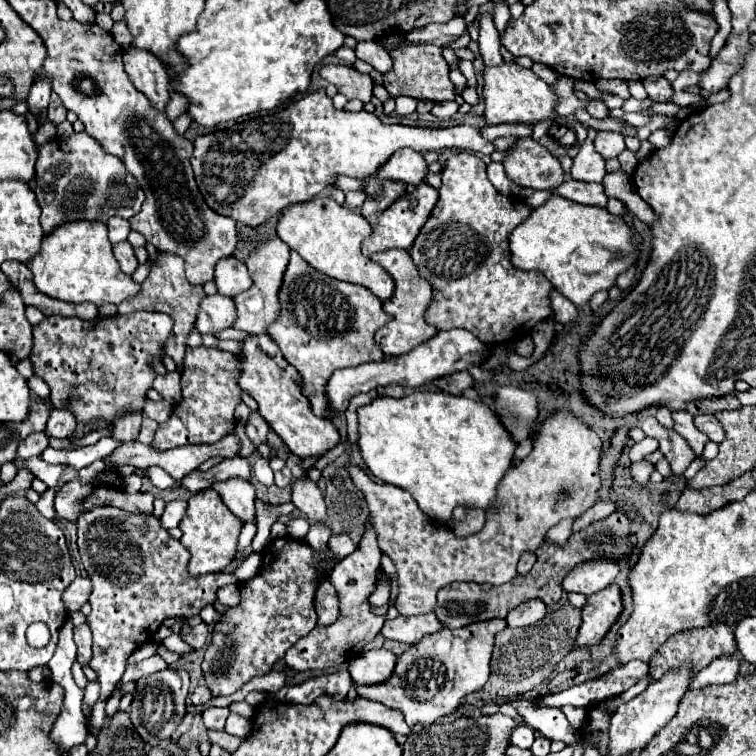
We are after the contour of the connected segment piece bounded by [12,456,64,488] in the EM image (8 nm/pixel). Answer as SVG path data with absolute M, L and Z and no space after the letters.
M36 456L36 458L26 458L26 460L14 458L12 462L16 464L18 470L22 470L22 468L30 470L30 472L32 472L38 480L42 480L48 488L52 488L52 486L58 484L58 478L60 478L60 474L62 474L62 470L64 470L64 466L50 466L50 464L46 464L40 456Z

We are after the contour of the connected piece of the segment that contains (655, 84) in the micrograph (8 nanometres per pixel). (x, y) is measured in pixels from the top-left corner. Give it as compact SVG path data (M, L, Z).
M652 76L652 78L644 78L642 86L648 92L648 98L654 102L668 102L672 96L672 86L664 76Z

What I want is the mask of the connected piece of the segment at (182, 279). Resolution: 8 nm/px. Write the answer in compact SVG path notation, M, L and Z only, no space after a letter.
M158 252L156 258L152 260L152 268L150 268L150 274L148 274L146 282L140 286L140 292L134 298L124 300L122 304L118 304L118 314L130 314L134 310L148 310L148 312L164 312L164 314L168 314L174 320L174 326L172 326L170 338L162 344L162 350L176 364L182 364L184 362L184 350L186 350L184 338L194 328L200 298L204 298L204 290L202 290L202 286L194 286L194 284L190 284L186 280L186 276L184 276L184 260L178 254Z

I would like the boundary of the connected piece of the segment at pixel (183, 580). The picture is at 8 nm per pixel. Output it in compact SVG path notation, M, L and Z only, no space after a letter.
M100 506L92 508L90 512L82 514L78 518L78 552L84 564L84 570L88 578L92 580L92 594L90 594L90 606L92 612L86 618L86 624L92 630L92 662L90 668L98 674L100 682L100 698L92 706L92 726L102 728L102 722L106 718L106 700L112 696L114 686L120 682L128 656L142 644L150 642L160 628L160 624L168 616L192 616L198 614L204 606L214 604L216 592L220 586L236 584L240 582L236 574L220 572L220 574L204 574L204 576L190 576L188 574L188 560L190 554L184 550L184 546L174 540L162 526L160 520L152 514L128 514L124 510L118 510L114 506Z

